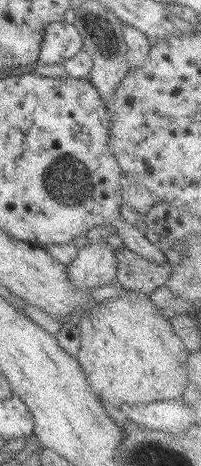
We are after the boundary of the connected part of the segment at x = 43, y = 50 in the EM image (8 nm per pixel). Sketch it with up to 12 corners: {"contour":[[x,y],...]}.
{"contour":[[50,22],[38,64],[64,63],[82,49],[73,24]]}

